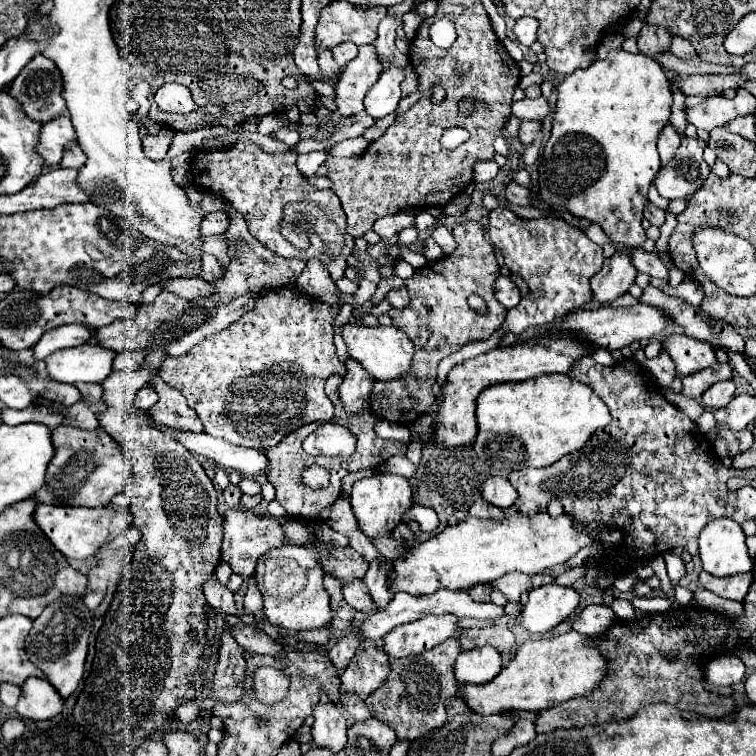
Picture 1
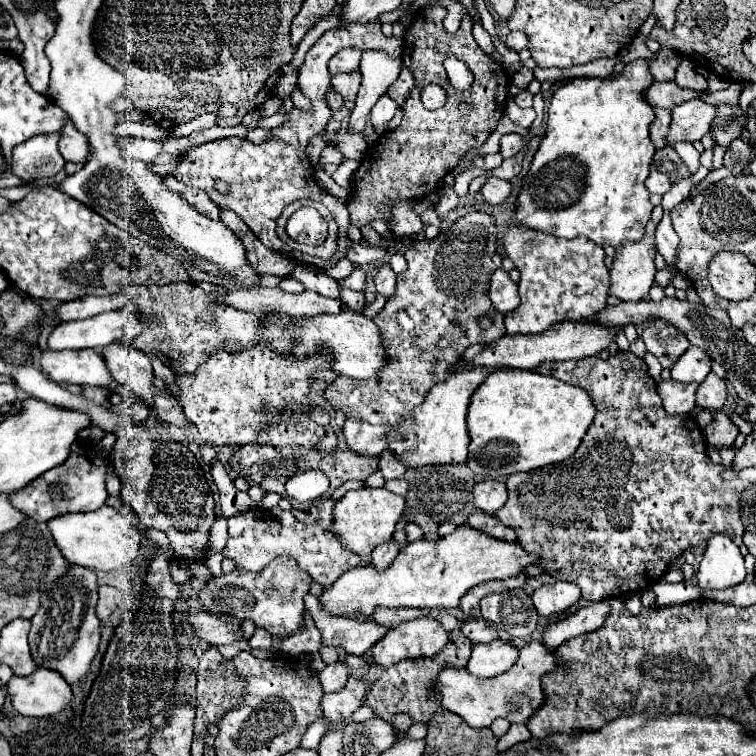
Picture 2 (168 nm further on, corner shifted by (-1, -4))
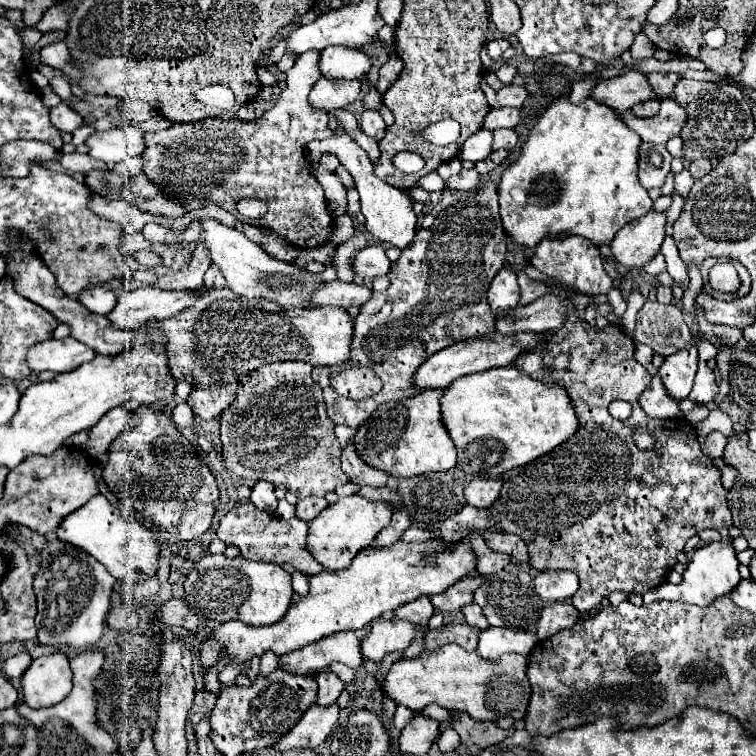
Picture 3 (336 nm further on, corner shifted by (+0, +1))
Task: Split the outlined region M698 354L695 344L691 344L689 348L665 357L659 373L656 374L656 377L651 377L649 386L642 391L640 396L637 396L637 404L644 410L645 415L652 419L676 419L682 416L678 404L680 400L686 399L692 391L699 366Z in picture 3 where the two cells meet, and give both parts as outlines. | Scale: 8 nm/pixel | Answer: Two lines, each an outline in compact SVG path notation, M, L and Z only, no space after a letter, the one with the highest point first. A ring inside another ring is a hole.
M695 344L676 354L665 357L659 368L665 392L674 400L684 400L690 395L698 371L699 359Z
M659 373L651 377L649 386L637 396L637 404L652 419L676 419L682 416L679 401L665 392Z

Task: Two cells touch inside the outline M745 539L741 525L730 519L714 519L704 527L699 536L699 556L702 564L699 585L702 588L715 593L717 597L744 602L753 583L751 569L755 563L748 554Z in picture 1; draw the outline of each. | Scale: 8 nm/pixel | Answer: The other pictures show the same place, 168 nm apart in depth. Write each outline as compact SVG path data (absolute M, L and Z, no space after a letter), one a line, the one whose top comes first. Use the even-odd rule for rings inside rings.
M725 518L710 521L699 536L699 556L702 570L714 574L716 577L730 577L751 572L755 561L748 554L745 539L742 527L736 521Z
M702 570L699 573L700 586L717 597L734 602L744 602L753 583L753 573L746 572L730 577L716 577L714 574Z

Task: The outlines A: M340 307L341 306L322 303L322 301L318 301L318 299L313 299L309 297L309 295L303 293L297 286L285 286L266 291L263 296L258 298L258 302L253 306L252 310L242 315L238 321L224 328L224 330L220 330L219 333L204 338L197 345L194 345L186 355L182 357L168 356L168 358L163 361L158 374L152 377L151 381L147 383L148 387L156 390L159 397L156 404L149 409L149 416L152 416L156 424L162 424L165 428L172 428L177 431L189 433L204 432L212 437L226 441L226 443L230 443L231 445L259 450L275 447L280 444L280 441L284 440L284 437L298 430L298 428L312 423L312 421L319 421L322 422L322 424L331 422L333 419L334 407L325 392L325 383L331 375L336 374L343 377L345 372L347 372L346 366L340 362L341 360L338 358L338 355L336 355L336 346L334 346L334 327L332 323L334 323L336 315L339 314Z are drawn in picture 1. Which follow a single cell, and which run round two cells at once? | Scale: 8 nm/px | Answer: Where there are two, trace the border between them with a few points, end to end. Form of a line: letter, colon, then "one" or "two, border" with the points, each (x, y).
A: two, border (158, 374), (167, 384), (176, 388), (185, 396), (187, 404), (200, 419), (203, 431)

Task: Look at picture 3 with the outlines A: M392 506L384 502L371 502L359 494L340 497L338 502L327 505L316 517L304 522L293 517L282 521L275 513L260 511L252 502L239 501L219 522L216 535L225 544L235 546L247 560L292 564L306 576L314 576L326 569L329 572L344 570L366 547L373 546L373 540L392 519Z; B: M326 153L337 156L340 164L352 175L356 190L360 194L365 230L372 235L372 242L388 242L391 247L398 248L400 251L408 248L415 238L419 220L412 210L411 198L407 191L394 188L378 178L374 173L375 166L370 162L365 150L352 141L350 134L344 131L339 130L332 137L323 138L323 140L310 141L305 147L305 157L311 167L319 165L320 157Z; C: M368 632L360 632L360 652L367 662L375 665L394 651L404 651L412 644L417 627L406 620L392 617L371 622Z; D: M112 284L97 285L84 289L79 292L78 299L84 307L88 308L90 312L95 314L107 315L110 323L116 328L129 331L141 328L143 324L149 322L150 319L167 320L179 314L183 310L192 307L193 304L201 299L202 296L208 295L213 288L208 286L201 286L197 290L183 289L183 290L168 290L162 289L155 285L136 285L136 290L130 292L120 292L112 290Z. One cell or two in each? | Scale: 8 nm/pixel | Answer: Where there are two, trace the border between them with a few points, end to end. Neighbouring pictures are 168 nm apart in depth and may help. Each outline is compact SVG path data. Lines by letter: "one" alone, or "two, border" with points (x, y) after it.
A: two, border (307, 522), (307, 533), (305, 536), (307, 551), (323, 568)
B: one
C: one
D: two, border (120, 292), (117, 302), (107, 315)

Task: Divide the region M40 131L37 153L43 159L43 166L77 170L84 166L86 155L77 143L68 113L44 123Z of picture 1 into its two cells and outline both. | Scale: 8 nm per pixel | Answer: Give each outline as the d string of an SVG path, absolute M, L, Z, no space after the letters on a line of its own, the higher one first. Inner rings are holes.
M68 113L56 117L56 120L44 123L40 129L37 153L43 159L43 166L60 166L63 159L65 145L77 140L72 120Z
M74 140L65 145L63 159L59 167L80 170L80 168L84 166L85 161L86 155L82 152L77 140Z

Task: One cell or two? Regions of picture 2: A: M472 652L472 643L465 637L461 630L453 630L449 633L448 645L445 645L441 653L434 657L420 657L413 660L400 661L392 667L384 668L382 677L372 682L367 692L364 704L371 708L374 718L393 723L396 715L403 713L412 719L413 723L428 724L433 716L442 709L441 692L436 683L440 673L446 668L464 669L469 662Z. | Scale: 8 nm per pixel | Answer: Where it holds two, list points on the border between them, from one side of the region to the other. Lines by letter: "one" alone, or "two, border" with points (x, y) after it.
A: one

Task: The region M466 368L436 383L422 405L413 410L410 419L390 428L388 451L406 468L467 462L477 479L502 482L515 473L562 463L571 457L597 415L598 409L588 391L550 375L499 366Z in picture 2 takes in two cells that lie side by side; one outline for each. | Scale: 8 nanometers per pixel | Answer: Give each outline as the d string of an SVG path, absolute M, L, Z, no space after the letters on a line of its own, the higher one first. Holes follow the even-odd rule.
M466 366L466 368L465 371L460 368L448 374L444 381L436 383L427 392L422 405L413 410L410 419L390 428L388 451L392 452L406 468L457 464L467 461L470 443L467 414L471 397L491 373L504 368L499 366Z
M504 368L494 371L471 397L467 414L470 436L467 465L479 480L502 482L518 472L562 463L578 449L597 412L593 398L582 387L568 385L536 370Z

